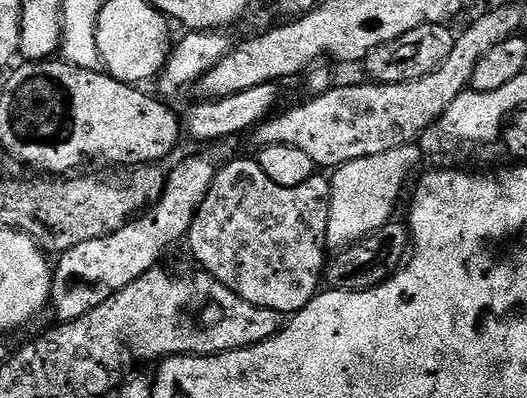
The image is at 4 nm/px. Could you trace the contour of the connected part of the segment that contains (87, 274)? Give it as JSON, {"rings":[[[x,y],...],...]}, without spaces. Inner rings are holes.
{"rings":[[[198,155],[176,164],[174,168],[169,168],[166,176],[166,188],[160,202],[156,203],[145,215],[132,219],[116,233],[109,234],[108,237],[84,241],[83,244],[76,245],[75,248],[59,256],[56,266],[53,268],[52,311],[54,309],[55,320],[58,323],[71,323],[84,317],[84,313],[96,309],[96,305],[104,305],[104,301],[108,301],[108,297],[120,293],[120,289],[132,285],[132,281],[136,281],[136,277],[144,277],[144,273],[157,266],[170,247],[181,240],[183,242],[189,236],[195,213],[198,212],[198,206],[204,201],[215,174],[215,164],[210,164],[208,160],[201,159]]]}

